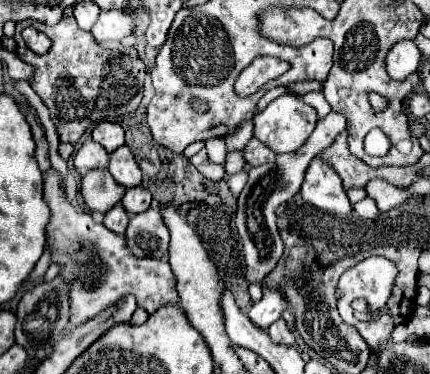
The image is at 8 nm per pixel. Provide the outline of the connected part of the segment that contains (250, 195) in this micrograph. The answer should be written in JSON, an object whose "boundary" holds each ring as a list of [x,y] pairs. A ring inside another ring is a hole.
{"boundary":[[[331,112],[325,118],[317,120],[317,128],[313,130],[313,134],[305,142],[305,146],[301,146],[301,150],[281,154],[273,166],[261,164],[257,168],[249,168],[249,180],[243,188],[243,192],[239,194],[239,202],[237,202],[237,230],[243,238],[243,248],[245,248],[245,262],[247,262],[245,282],[247,284],[263,282],[263,278],[277,266],[279,258],[283,256],[283,242],[279,238],[277,224],[275,224],[275,208],[279,204],[287,202],[295,192],[299,192],[309,162],[319,152],[329,148],[333,144],[335,136],[345,128],[347,128],[345,116]]]}

